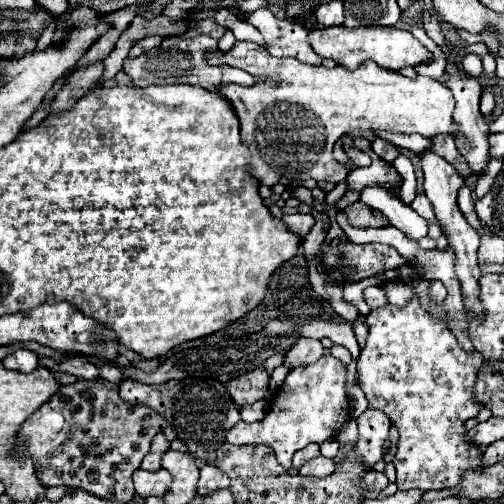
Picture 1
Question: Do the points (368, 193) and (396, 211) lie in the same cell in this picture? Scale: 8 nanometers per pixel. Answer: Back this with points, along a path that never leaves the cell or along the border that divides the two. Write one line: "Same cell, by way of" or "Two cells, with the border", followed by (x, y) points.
Same cell, by way of (385, 203)

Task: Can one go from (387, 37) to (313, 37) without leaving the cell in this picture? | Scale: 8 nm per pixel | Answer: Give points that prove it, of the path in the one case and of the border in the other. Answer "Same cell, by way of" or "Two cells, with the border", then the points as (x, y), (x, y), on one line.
Same cell, by way of (354, 38), (314, 38)

